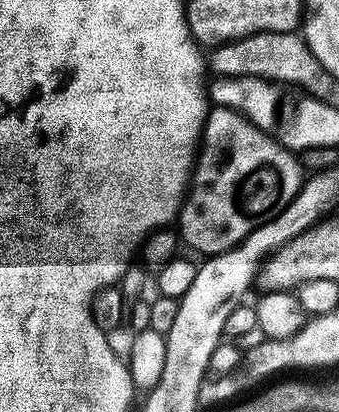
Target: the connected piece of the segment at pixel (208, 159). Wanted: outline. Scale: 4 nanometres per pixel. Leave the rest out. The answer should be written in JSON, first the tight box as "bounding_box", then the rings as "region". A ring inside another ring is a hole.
{"bounding_box":[179,107,303,255],"region":[[[213,107],[208,110],[203,136],[199,142],[199,164],[191,181],[191,199],[184,202],[179,213],[181,231],[179,237],[201,255],[225,253],[238,245],[251,231],[263,223],[275,219],[297,197],[303,184],[301,165],[280,145],[265,134],[243,113],[228,107]]]}

